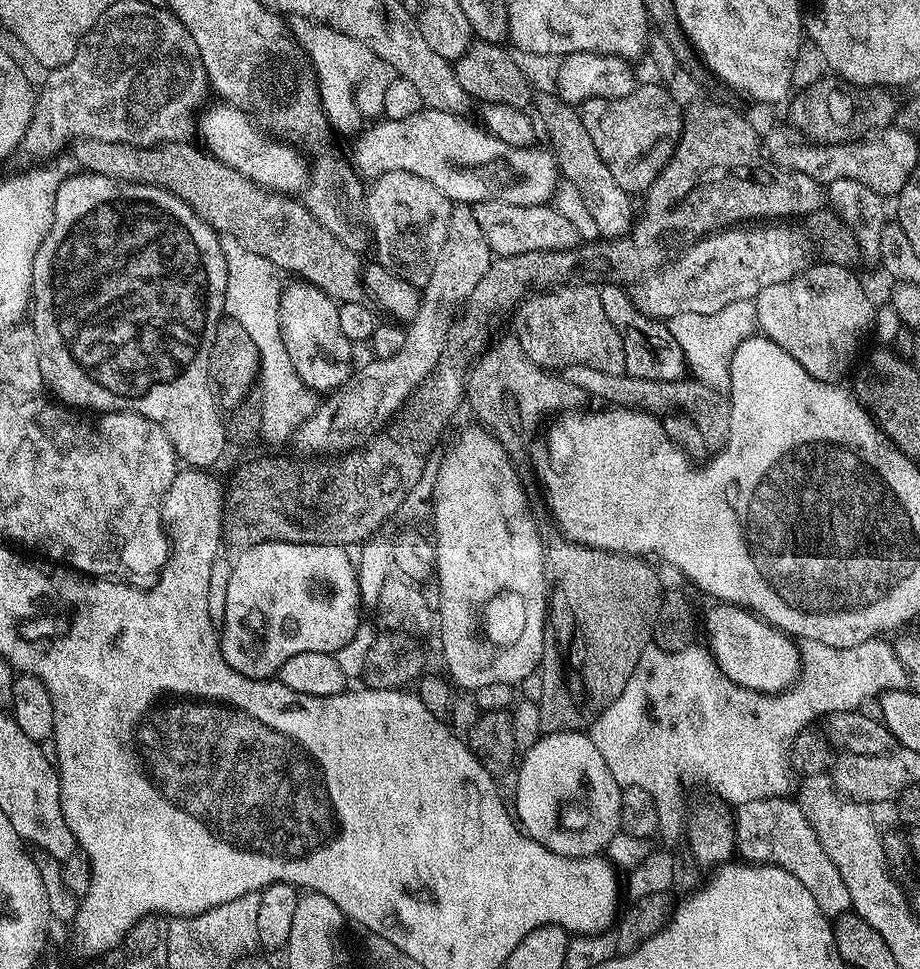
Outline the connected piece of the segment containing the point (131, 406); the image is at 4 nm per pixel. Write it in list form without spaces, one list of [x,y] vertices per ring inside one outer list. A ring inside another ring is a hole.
[[[79,174],[61,183],[56,189],[56,217],[52,228],[46,234],[32,267],[32,295],[30,297],[30,327],[36,331],[38,350],[42,362],[42,374],[47,391],[57,396],[61,405],[72,410],[93,408],[93,413],[137,412],[139,416],[150,418],[170,438],[177,457],[185,465],[196,470],[211,469],[211,464],[220,460],[226,449],[226,424],[220,415],[215,391],[208,378],[208,363],[212,353],[212,343],[216,327],[220,325],[224,311],[224,291],[226,290],[226,260],[220,249],[221,237],[190,210],[174,194],[149,184],[131,184],[125,180],[115,180],[105,176]]]

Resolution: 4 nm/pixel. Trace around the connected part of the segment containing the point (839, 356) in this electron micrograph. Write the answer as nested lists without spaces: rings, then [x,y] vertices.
[[[819,262],[813,268],[797,271],[787,280],[777,284],[765,284],[754,298],[754,320],[759,331],[772,340],[806,370],[819,380],[840,382],[848,372],[864,335],[872,328],[872,300],[866,289],[860,285],[852,268],[843,268],[837,264]]]

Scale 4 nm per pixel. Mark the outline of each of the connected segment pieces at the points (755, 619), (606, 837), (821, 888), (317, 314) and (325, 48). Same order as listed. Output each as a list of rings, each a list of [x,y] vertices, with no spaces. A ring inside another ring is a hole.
[[[723,602],[715,606],[717,608],[709,610],[708,621],[705,622],[704,628],[708,631],[707,647],[715,656],[723,675],[733,685],[761,694],[776,694],[788,688],[797,679],[798,669],[801,666],[799,647],[780,629],[770,627],[768,621],[761,620],[759,616],[739,606]]]
[[[553,732],[545,735],[523,753],[519,768],[515,773],[514,816],[526,835],[546,846],[546,850],[570,858],[594,856],[603,853],[608,843],[621,831],[619,808],[622,789],[618,782],[614,782],[614,774],[606,770],[606,762],[602,762],[602,754],[598,754],[598,746],[594,746],[591,735],[581,732]]]
[[[784,796],[770,797],[768,800],[750,801],[739,805],[734,816],[736,848],[745,861],[756,866],[781,868],[798,878],[818,902],[818,910],[829,918],[838,918],[852,907],[850,890],[842,882],[842,876],[824,856],[816,843],[812,828],[806,822],[799,803]]]
[[[306,282],[304,284],[296,284],[293,288],[285,287],[283,291],[281,291],[280,327],[282,328],[282,342],[286,346],[286,354],[290,354],[290,362],[294,362],[296,369],[299,369],[300,377],[306,386],[316,386],[312,384],[332,384],[331,386],[336,386],[341,383],[340,376],[345,375],[344,377],[347,377],[349,375],[348,367],[352,364],[352,351],[354,351],[354,345],[352,341],[346,338],[346,334],[340,332],[340,327],[338,326],[338,314],[335,311],[338,306],[337,301],[333,300],[330,296],[325,296],[324,291],[322,291],[321,288],[316,287],[315,284],[311,282]]]
[[[333,28],[332,36],[303,36],[298,32],[296,37],[316,71],[320,100],[329,123],[337,131],[350,132],[356,127],[359,129],[362,117],[356,108],[355,87],[356,82],[374,59],[369,48],[356,38],[351,38],[350,35],[342,34]]]

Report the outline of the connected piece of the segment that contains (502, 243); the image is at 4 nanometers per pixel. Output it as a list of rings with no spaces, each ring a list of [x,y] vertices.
[[[485,200],[475,205],[474,211],[485,240],[497,257],[527,252],[564,252],[567,248],[577,247],[582,240],[569,219],[548,204],[522,206],[504,200]]]

